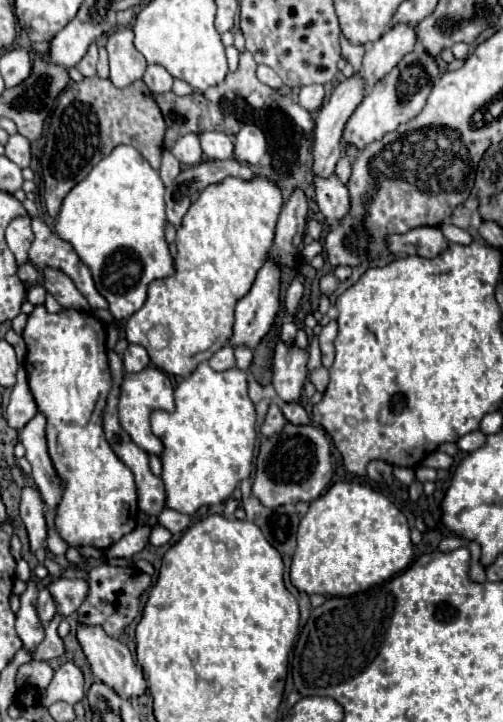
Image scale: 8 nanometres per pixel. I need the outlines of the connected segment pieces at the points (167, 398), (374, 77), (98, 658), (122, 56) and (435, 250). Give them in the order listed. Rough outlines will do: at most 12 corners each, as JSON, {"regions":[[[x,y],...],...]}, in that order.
{"regions":[[[149,366],[125,374],[119,420],[147,454],[161,456],[153,410],[173,408],[173,384]],[[399,22],[365,54],[363,76],[375,86],[413,52],[417,30]],[[77,626],[95,680],[123,698],[147,686],[129,648],[101,626]],[[131,28],[107,40],[111,76],[123,88],[145,72]],[[421,226],[387,236],[391,254],[435,258],[447,242],[437,228]]]}

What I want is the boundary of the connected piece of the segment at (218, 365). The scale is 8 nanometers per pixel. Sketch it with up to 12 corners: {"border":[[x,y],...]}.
{"border":[[227,344],[209,360],[213,370],[235,366],[233,348]]}

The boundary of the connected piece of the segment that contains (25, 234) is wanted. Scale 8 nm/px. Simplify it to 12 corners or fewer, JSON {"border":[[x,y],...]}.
{"border":[[15,218],[7,226],[7,244],[17,266],[27,262],[33,242],[31,218]]}

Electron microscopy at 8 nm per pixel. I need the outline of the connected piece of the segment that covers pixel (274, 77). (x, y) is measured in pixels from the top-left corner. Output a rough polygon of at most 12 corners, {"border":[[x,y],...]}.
{"border":[[269,66],[257,68],[257,78],[273,90],[283,88],[283,80]]}

